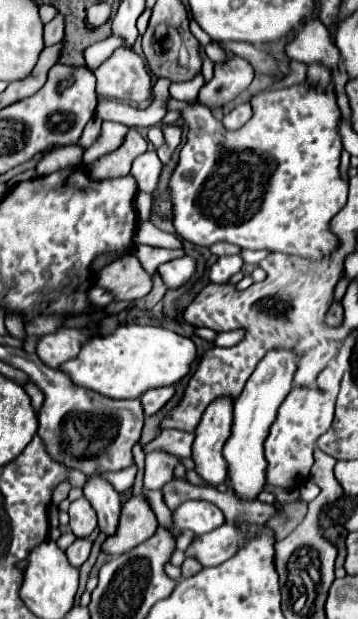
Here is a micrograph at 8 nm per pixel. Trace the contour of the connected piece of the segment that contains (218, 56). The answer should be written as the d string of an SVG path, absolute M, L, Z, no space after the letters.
M211 42L209 46L205 46L205 54L209 56L209 60L211 60L213 64L223 64L223 62L229 60L229 56L217 46L217 42Z

